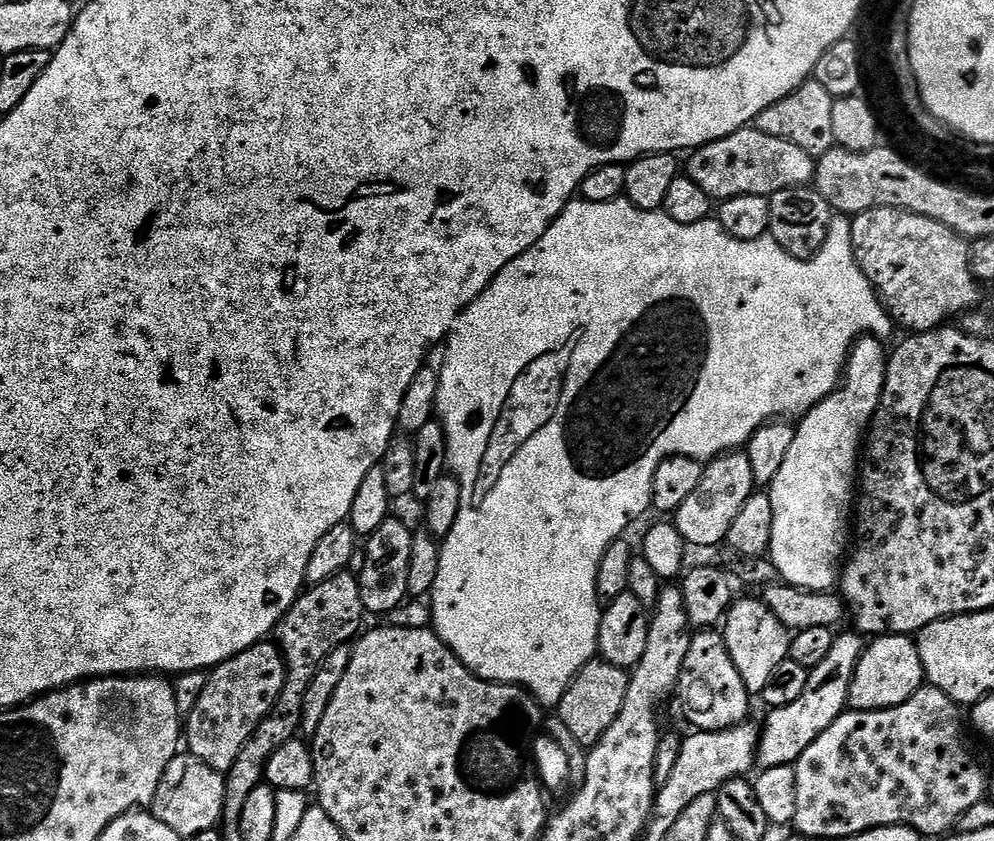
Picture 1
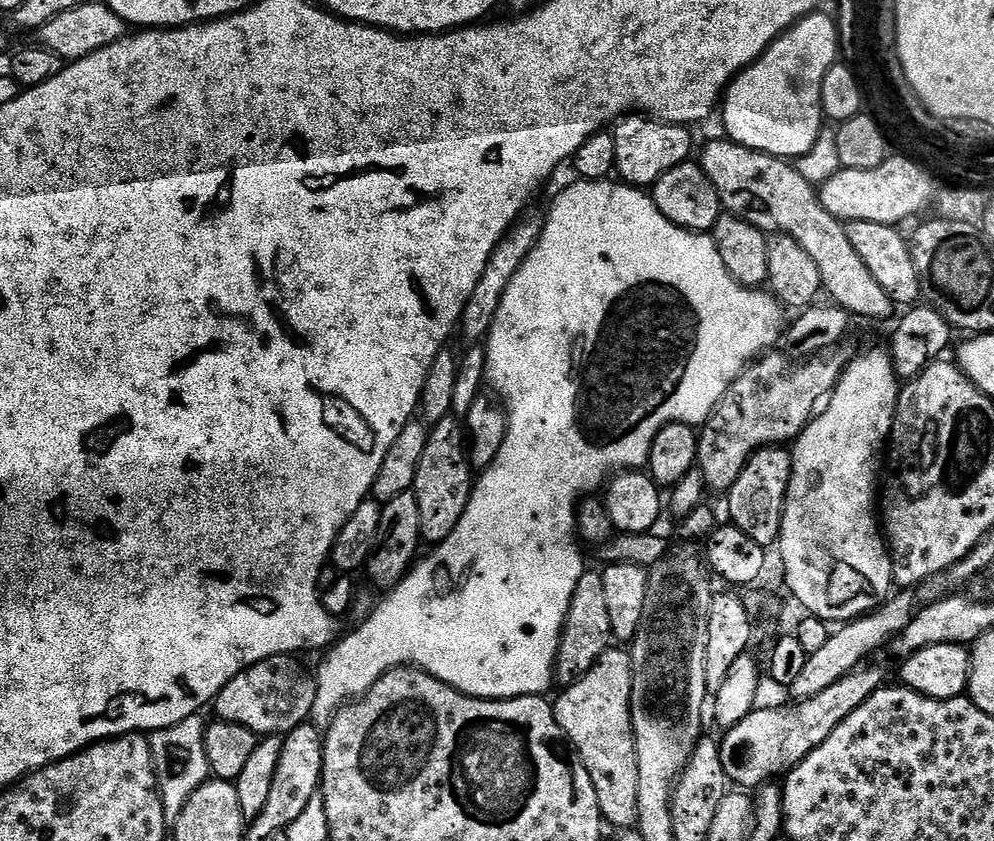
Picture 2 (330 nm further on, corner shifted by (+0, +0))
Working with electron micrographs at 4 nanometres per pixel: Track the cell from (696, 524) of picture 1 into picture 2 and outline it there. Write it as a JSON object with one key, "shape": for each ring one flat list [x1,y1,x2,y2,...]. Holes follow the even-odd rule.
{"shape":[[768,350,753,360,726,390,720,405,712,411,712,417,702,425,699,433,700,445,696,451,696,462,702,470,705,489,709,493,727,494,734,482,738,482,738,474,742,474,748,459,759,448,791,445,832,395,845,367,846,356,840,350,829,351,823,358,793,358,780,350]]}

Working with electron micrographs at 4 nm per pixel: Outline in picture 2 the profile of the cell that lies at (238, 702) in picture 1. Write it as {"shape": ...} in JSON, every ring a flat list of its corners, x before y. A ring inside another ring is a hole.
{"shape":[[295,655,271,656,242,670,217,694,215,715,226,722,238,722,257,737,283,737,311,717,316,693,315,679,299,664]]}

